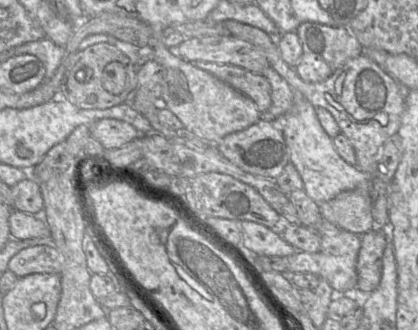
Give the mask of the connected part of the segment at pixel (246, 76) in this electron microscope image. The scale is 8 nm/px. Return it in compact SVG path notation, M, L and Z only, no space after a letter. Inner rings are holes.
M200 60L192 63L252 99L260 113L267 115L272 103L271 86L262 74L253 73L242 67L230 64Z

